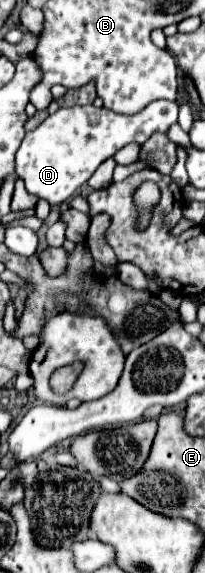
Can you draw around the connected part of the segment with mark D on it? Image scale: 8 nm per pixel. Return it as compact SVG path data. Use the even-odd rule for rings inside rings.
M152 101L136 115L118 115L106 107L96 109L94 105L60 107L48 115L34 131L26 133L16 153L16 175L22 177L26 189L46 199L52 207L72 199L76 189L90 179L96 167L112 157L126 143L144 143L154 131L168 131L178 119L176 101Z

